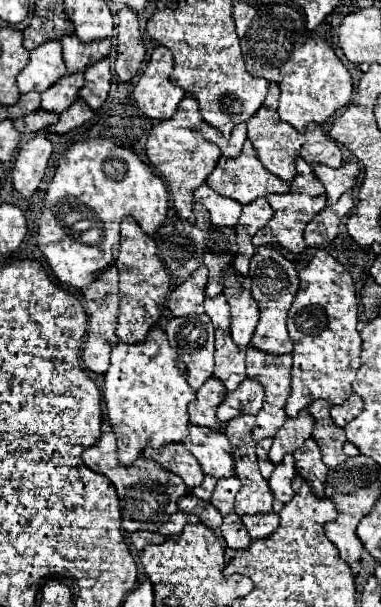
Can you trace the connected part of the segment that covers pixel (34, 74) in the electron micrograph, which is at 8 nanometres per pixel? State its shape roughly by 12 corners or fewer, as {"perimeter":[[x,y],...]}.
{"perimeter":[[49,40],[31,50],[19,92],[43,92],[65,74],[63,48]]}

